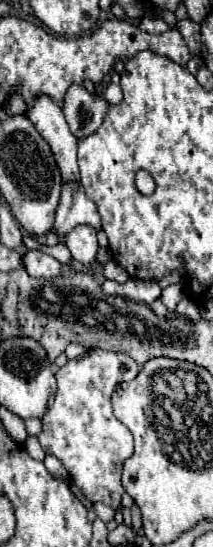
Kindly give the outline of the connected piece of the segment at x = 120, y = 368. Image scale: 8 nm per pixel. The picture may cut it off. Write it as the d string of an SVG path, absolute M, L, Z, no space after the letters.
M92 350L84 364L80 358L68 360L56 372L58 392L54 404L42 416L40 444L46 454L54 454L68 470L74 484L90 502L104 502L110 508L120 506L124 488L120 484L122 462L132 456L132 434L112 414L110 396L120 382L132 380L140 372L138 364L124 352Z

